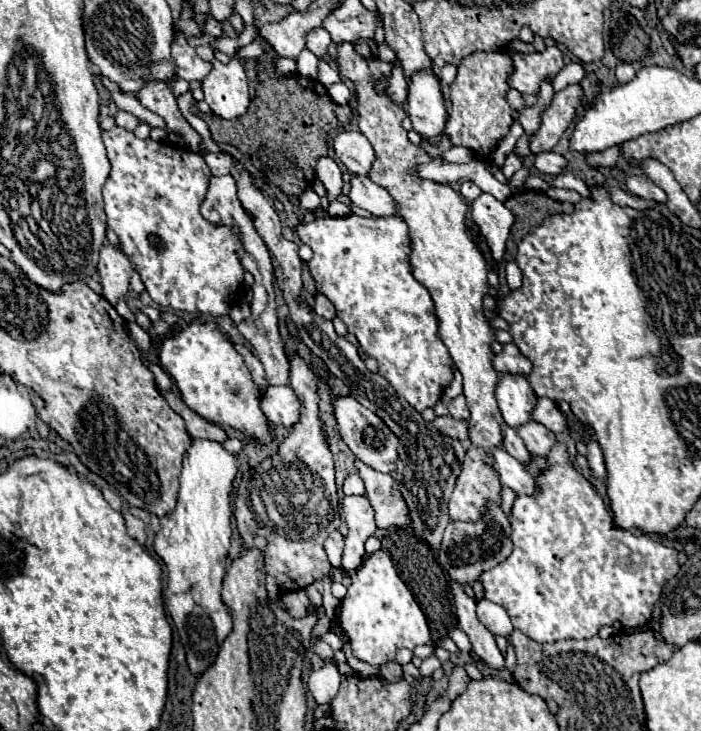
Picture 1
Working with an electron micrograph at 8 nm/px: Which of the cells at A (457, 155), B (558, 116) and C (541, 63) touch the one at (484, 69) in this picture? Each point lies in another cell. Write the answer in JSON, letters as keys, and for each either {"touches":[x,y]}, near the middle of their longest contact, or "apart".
{"A":{"touches":[467,148]},"B":"apart","C":{"touches":[513,68]}}

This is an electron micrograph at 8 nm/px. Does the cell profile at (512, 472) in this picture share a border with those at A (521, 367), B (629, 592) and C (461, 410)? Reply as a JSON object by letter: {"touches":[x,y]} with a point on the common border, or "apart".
{"A":"apart","B":{"touches":[532,494]},"C":"apart"}

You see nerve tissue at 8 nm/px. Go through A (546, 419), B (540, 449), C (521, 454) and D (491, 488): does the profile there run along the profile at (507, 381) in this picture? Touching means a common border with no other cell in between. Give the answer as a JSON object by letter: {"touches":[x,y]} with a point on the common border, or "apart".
{"A":{"touches":[533,407]},"B":{"touches":[524,423]},"C":{"touches":[509,425]},"D":{"touches":[496,400]}}

